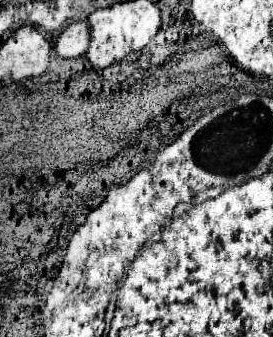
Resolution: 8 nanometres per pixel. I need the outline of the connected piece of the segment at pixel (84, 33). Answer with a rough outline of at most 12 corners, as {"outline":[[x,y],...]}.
{"outline":[[88,19],[72,23],[56,43],[60,57],[80,57],[90,45]]}

